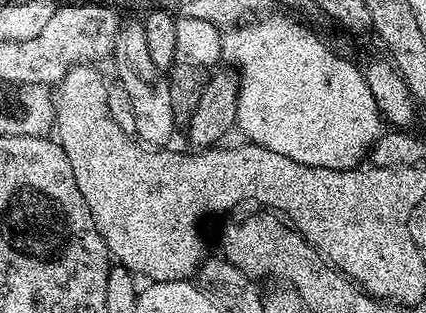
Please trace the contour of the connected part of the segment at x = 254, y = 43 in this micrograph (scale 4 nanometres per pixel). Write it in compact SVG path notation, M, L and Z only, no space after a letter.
M258 18L256 21L246 21L240 25L233 25L222 34L221 54L224 62L229 65L238 63L240 87L238 89L238 115L236 130L241 130L248 142L259 145L263 149L271 149L271 153L283 153L291 157L291 161L299 161L303 165L322 167L323 169L335 169L336 171L348 171L360 164L366 158L367 152L373 142L383 133L383 118L381 111L376 107L375 98L371 95L365 80L365 72L360 66L356 67L350 58L343 58L317 35L312 35L301 23L293 19L265 19Z

